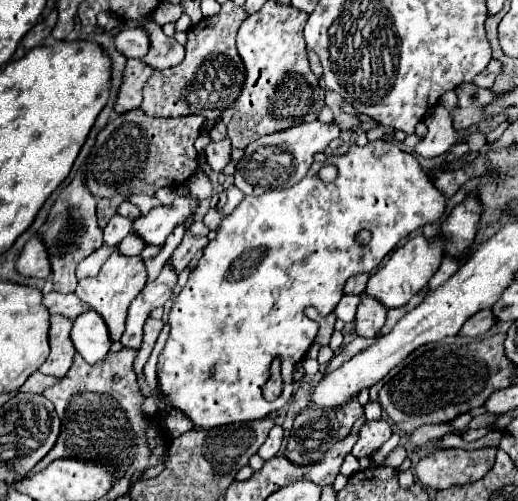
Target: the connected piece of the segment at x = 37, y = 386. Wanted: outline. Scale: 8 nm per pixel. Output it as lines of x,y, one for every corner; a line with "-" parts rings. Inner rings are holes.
35,371
33,375
29,375
29,379
23,383
21,391
31,391
31,393
43,393
47,387
51,387
53,383
59,383
57,377
51,375
41,375
39,371

